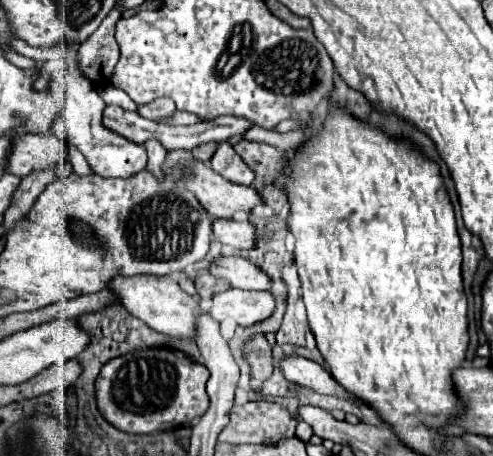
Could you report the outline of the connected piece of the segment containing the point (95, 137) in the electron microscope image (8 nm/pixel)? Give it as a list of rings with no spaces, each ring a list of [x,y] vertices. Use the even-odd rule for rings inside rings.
[[[67,50],[67,72],[63,78],[63,86],[67,92],[65,124],[67,124],[69,142],[73,146],[77,146],[77,150],[87,158],[93,172],[103,178],[127,178],[127,176],[141,172],[147,166],[145,146],[135,144],[103,126],[101,118],[103,118],[105,102],[99,98],[99,94],[91,86],[91,82],[87,82],[83,78],[83,74],[79,74],[79,68],[75,66],[75,54],[77,54],[77,50]]]

